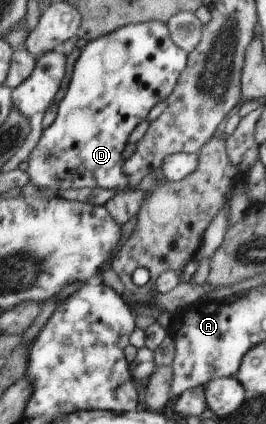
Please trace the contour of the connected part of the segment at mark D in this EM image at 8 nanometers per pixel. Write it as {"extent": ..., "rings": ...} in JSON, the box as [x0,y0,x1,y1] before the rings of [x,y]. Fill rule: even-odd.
{"extent":[27,20,188,195],"rings":[[[159,20],[120,27],[113,33],[91,40],[81,51],[68,91],[58,105],[58,115],[48,129],[43,129],[36,148],[27,160],[29,183],[44,195],[86,187],[108,189],[116,194],[134,190],[136,186],[131,186],[131,178],[123,171],[126,160],[122,158],[122,152],[134,129],[175,89],[188,64],[187,53],[174,44],[166,23]]]}

